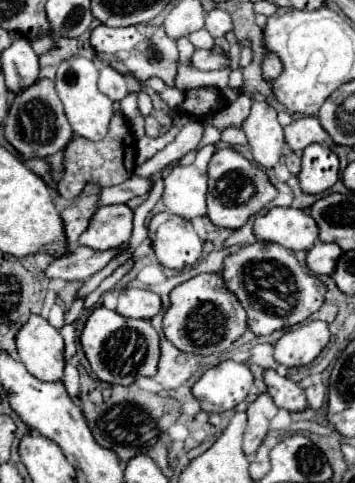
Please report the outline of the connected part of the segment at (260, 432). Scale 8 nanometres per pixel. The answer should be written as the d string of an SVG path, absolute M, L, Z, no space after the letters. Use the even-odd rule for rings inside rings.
M258 394L258 398L248 404L248 410L246 410L248 426L244 432L244 446L242 446L244 454L256 454L258 446L268 434L270 420L276 416L276 412L278 412L278 406L268 394Z

